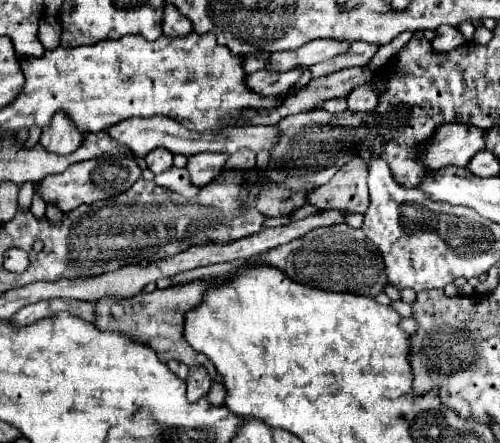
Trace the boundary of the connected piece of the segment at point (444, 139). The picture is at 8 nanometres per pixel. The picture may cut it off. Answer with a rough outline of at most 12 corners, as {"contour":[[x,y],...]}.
{"contour":[[437,128],[419,158],[431,170],[467,166],[483,148],[483,130]]}

